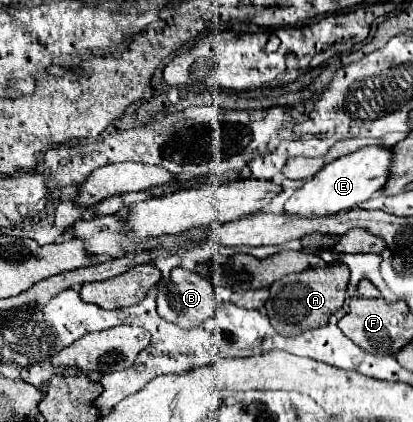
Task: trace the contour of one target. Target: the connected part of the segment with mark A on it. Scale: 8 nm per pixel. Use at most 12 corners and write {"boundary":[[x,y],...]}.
{"boundary":[[343,263],[271,285],[267,313],[283,337],[325,327],[347,299]]}

